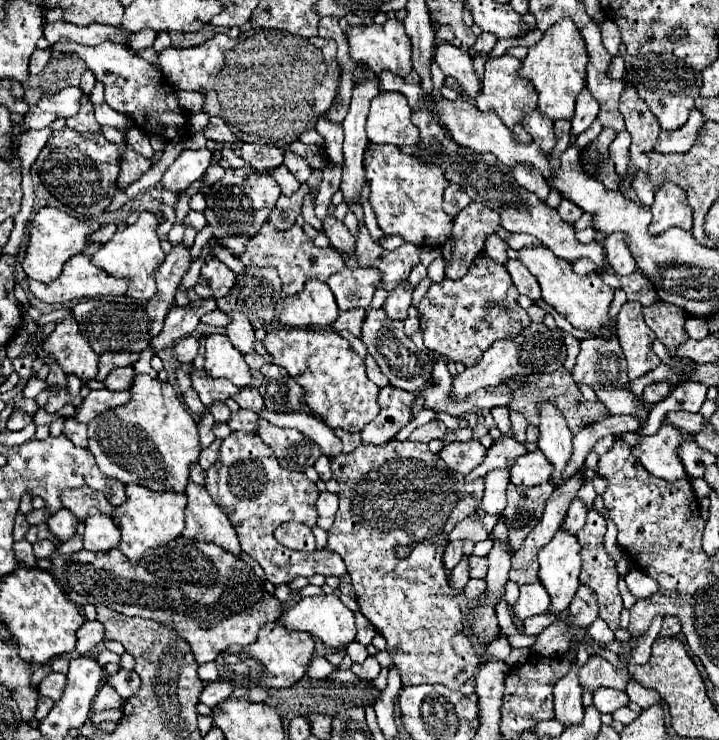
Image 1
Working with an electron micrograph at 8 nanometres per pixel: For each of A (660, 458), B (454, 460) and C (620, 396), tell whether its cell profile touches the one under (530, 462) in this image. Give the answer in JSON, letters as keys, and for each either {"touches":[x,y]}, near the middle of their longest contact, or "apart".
{"A":"apart","B":"apart","C":"apart"}

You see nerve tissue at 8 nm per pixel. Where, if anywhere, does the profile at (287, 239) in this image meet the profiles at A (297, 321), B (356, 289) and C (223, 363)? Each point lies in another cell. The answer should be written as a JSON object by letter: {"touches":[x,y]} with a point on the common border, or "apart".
{"A":{"touches":[305,283]},"B":{"touches":[335,273]},"C":"apart"}

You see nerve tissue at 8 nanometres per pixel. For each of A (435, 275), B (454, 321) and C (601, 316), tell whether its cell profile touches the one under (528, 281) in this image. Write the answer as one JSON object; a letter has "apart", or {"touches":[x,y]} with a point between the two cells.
{"A":"apart","B":{"touches":[511,279]},"C":{"touches":[533,275]}}

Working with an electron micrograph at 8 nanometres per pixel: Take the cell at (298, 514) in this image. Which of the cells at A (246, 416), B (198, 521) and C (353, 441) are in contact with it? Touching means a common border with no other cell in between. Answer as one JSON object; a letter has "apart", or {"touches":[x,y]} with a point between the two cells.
{"A":{"touches":[244,431]},"B":{"touches":[225,515]},"C":"apart"}

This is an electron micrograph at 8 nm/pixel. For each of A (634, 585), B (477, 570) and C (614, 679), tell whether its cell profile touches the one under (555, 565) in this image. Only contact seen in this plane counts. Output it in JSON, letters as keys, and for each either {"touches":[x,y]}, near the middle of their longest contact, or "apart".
{"A":"apart","B":"apart","C":"apart"}

